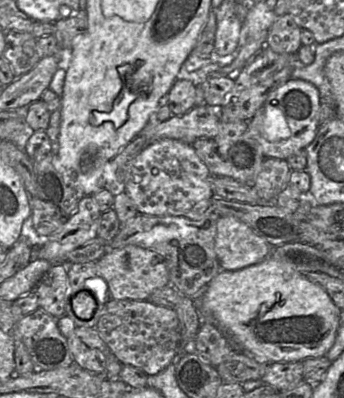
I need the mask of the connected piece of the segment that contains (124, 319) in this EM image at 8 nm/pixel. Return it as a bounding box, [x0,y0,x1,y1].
[95,299,180,375]

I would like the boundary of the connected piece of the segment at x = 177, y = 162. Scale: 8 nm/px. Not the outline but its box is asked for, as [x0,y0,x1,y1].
[124,139,212,220]

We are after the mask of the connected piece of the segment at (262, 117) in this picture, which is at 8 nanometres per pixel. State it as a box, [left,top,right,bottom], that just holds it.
[249,78,320,160]

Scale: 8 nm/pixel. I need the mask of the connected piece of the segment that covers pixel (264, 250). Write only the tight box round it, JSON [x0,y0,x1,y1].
[215,216,272,270]

